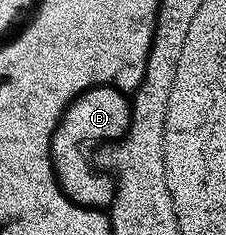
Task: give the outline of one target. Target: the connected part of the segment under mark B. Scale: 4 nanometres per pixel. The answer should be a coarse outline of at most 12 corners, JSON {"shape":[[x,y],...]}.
{"shape":[[98,85],[69,102],[50,145],[65,197],[108,208],[116,194],[100,147],[120,142],[132,104]]}

